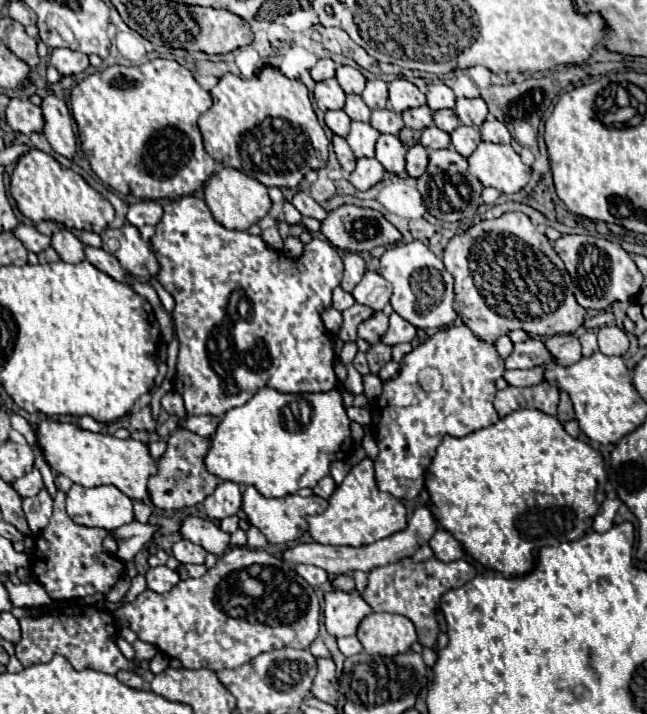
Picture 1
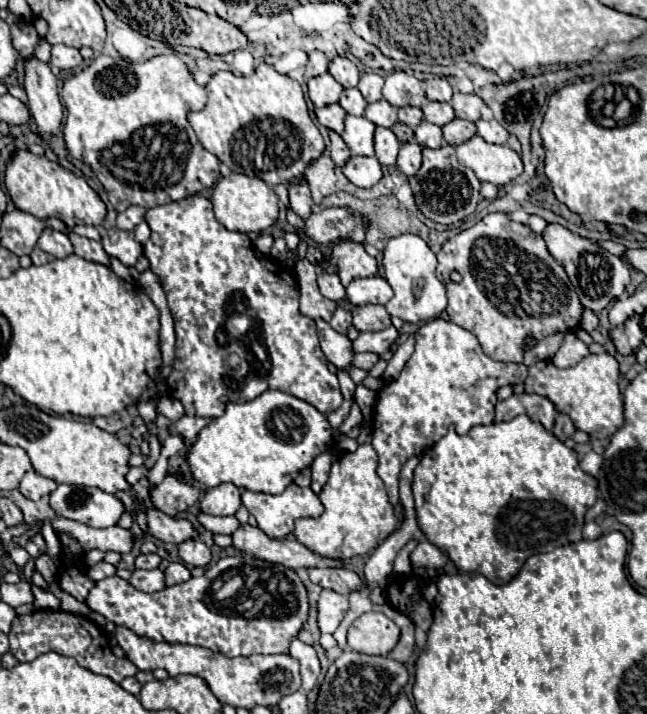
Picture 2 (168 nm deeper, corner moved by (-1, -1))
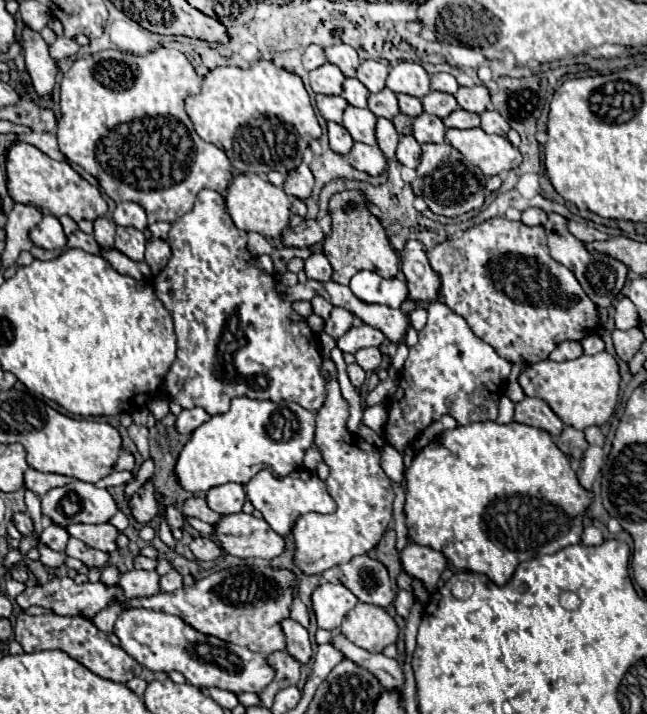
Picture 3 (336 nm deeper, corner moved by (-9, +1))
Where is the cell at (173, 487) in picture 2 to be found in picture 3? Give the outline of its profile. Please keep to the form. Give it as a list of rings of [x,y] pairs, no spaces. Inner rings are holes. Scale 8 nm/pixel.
[[[170,505],[166,509],[166,521],[168,521],[170,529],[178,529],[178,527],[184,525],[186,519],[184,519],[184,513],[182,513],[182,509],[178,505]]]

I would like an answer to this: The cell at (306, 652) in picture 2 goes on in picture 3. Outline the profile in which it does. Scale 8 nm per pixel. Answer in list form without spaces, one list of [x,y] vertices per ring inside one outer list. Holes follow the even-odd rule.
[[[284,619],[282,621],[282,629],[288,641],[286,651],[300,663],[308,663],[312,659],[312,643],[308,637],[308,631],[296,623],[294,619]]]

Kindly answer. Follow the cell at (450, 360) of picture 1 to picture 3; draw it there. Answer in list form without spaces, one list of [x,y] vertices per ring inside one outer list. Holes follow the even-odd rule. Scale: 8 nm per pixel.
[[[434,301],[428,307],[428,323],[426,327],[418,333],[418,343],[410,347],[410,355],[404,363],[398,391],[390,397],[390,407],[388,407],[388,423],[384,427],[386,443],[392,445],[398,453],[404,455],[404,449],[432,423],[436,423],[440,417],[450,415],[458,419],[460,425],[474,423],[474,421],[496,421],[498,417],[498,399],[504,393],[504,385],[508,381],[512,365],[502,359],[490,345],[486,345],[480,337],[474,337],[474,331],[466,321],[450,311],[444,303]]]

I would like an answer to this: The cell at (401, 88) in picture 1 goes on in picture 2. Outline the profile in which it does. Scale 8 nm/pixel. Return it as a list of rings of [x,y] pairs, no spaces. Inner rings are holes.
[[[394,71],[386,77],[386,83],[382,87],[382,97],[394,107],[404,107],[404,105],[422,107],[424,103],[428,103],[428,97],[422,89],[422,81],[418,81],[414,75],[406,71]]]

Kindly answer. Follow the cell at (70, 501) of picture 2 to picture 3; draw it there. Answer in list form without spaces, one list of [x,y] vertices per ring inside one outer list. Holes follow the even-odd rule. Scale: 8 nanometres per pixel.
[[[72,481],[44,495],[42,513],[56,525],[108,523],[118,513],[118,505],[108,489],[100,489],[94,483]]]

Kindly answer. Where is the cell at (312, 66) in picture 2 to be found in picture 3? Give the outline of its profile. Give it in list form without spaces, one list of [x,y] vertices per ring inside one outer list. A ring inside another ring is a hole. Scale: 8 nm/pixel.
[[[310,45],[310,47],[306,49],[306,53],[304,53],[302,61],[304,61],[304,67],[306,67],[308,71],[318,69],[320,65],[324,65],[324,63],[326,63],[324,49],[322,49],[322,47],[318,47],[318,45]]]

